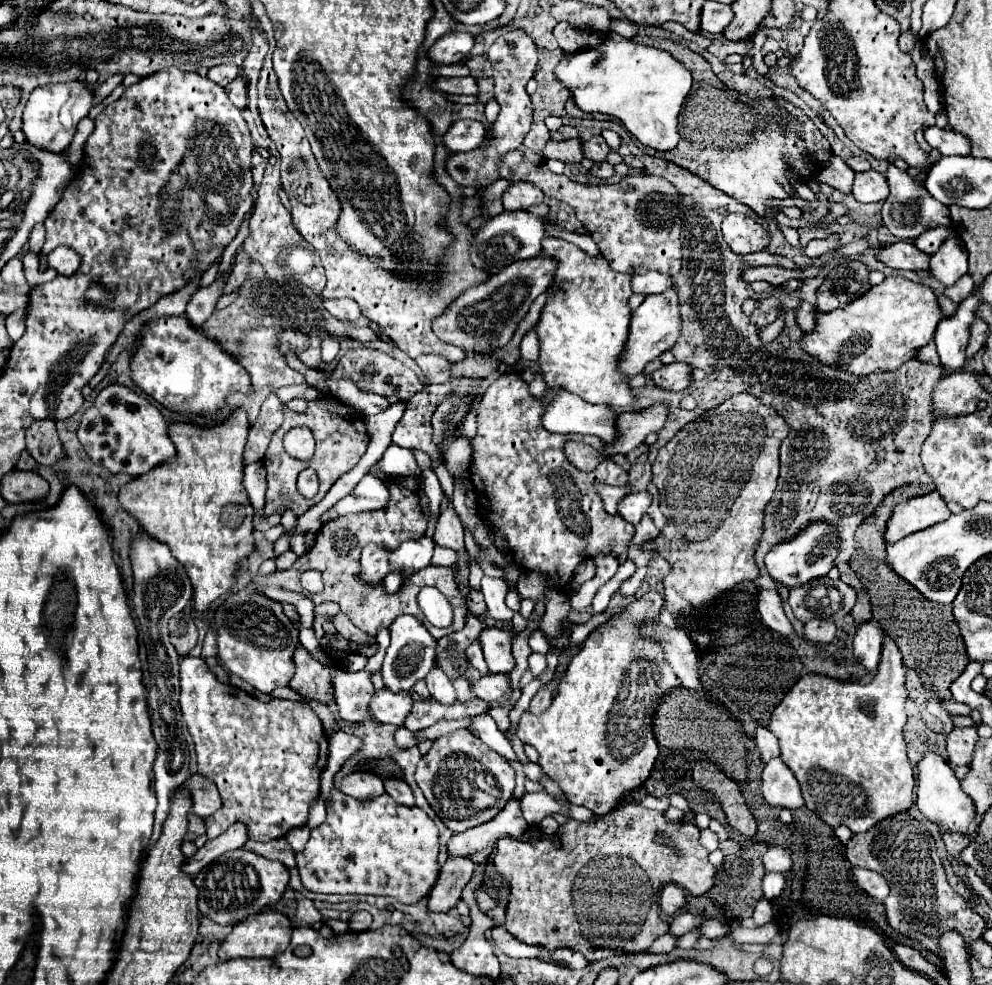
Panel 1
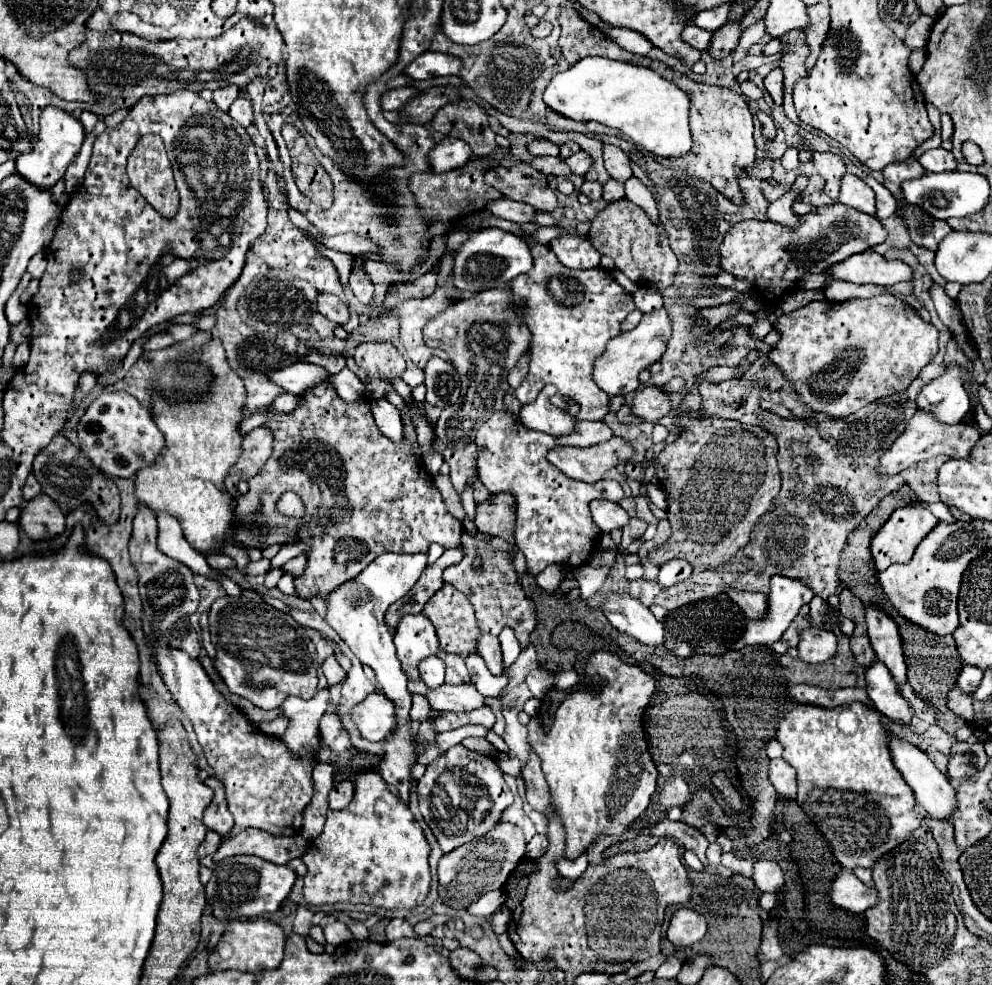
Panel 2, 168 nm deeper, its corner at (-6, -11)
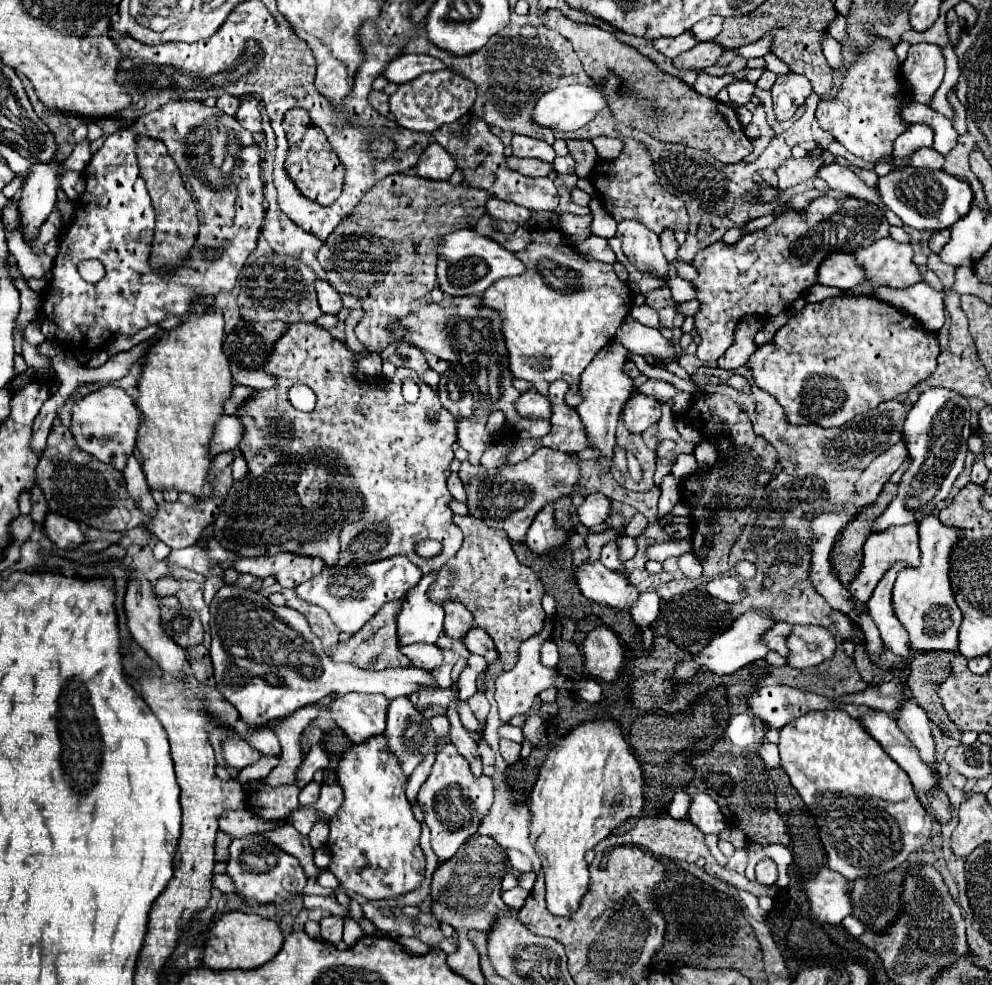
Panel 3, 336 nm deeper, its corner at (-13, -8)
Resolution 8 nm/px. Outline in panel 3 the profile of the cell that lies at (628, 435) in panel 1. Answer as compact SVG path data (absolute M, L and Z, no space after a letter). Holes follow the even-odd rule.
M541 448L523 462L491 470L485 470L483 466L473 466L465 460L461 462L459 478L467 490L465 504L469 508L469 514L473 518L483 520L483 524L487 526L503 528L513 542L523 542L537 512L561 496L572 497L572 502L576 505L576 513L571 516L575 533L581 534L585 539L591 534L589 528L579 522L577 514L577 508L583 503L584 498L573 490L575 482L579 480L579 468L575 456L551 448Z

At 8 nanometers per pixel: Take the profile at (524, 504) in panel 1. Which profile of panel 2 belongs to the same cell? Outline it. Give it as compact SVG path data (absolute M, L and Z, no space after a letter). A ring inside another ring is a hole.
M506 393L504 411L490 417L476 433L478 445L478 477L490 495L510 493L516 501L516 547L526 557L526 567L532 575L538 575L548 565L562 565L566 569L578 569L588 563L588 557L596 551L600 529L592 521L588 503L592 499L624 499L620 483L580 483L564 477L552 463L546 461L548 449L560 441L538 431L530 431L520 423L520 401Z

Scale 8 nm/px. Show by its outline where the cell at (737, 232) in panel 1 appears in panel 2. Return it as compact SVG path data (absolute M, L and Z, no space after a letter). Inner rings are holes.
M832 203L820 207L816 213L802 215L802 225L798 231L790 231L784 225L772 221L740 221L726 233L720 245L720 255L728 273L736 275L738 279L748 279L760 289L772 287L774 295L766 297L774 305L782 295L794 289L802 275L828 271L832 265L844 261L846 257L884 243L884 239L886 229L876 217L850 209L844 203Z

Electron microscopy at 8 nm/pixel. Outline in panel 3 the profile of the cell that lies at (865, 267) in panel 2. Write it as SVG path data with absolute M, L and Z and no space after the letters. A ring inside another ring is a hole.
M829 254L817 270L817 284L833 286L839 290L851 290L859 286L865 278L865 272L855 266L851 254Z

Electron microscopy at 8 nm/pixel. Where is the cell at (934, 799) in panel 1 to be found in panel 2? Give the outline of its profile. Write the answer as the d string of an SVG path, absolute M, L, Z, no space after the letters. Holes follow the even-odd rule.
M892 739L890 751L892 751L892 757L894 757L894 765L902 773L904 781L912 787L912 791L916 795L916 801L926 809L926 813L932 819L948 821L952 817L952 813L956 811L956 789L952 787L950 779L944 773L940 773L940 769L936 769L936 765L930 761L930 757L924 751L920 751L918 747L914 747L908 741Z

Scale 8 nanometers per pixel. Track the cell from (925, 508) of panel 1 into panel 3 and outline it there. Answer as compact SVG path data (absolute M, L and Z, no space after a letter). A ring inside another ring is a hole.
M911 522L907 526L891 526L885 532L879 534L871 534L863 546L863 562L861 562L861 570L859 574L851 580L851 594L859 600L859 602L867 602L871 598L871 592L875 590L877 582L881 580L881 576L887 572L887 568L895 562L895 560L905 560L911 566L919 566L919 536L917 536L917 524Z

